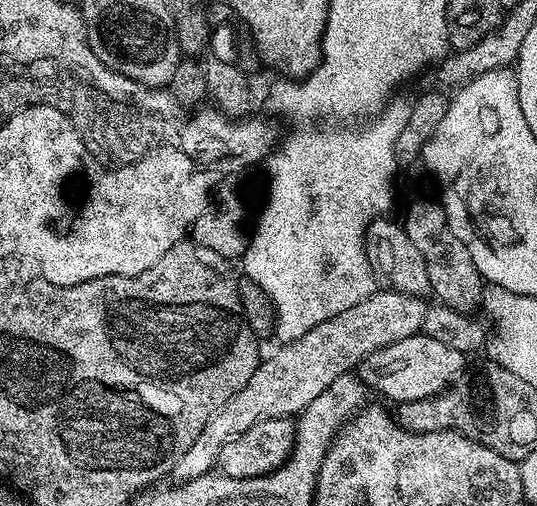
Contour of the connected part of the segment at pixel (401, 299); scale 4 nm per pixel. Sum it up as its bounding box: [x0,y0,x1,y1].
[175,289,425,480]

